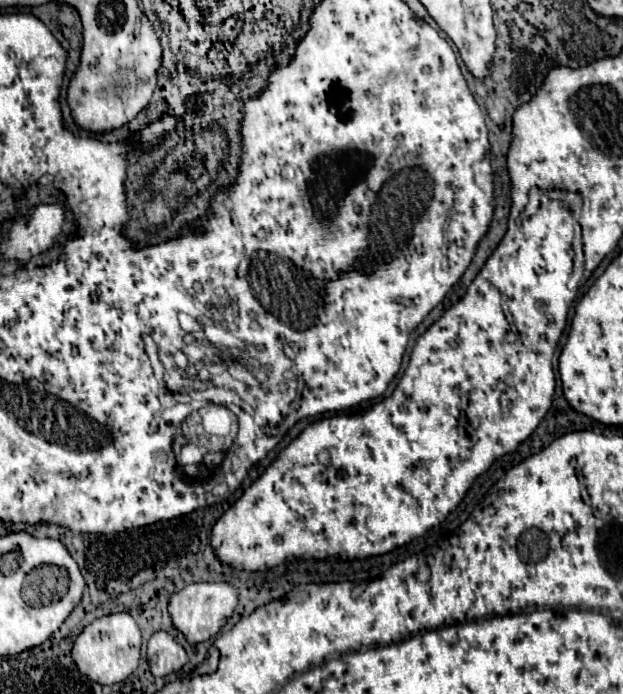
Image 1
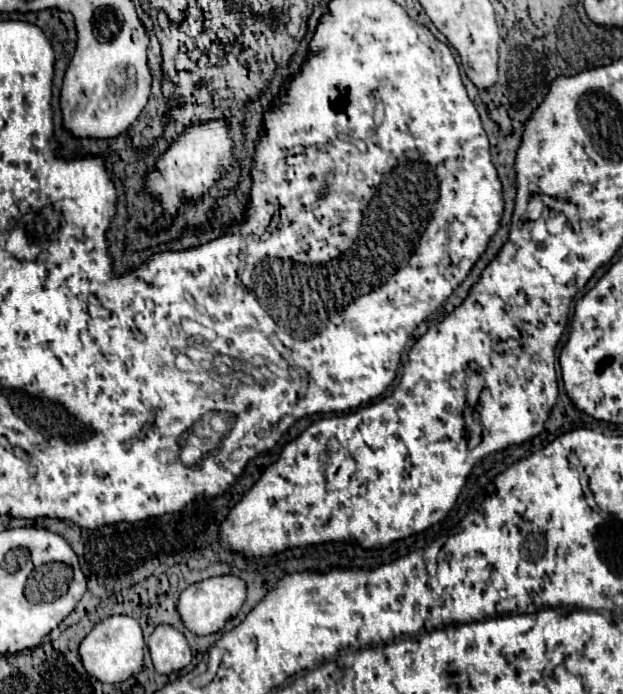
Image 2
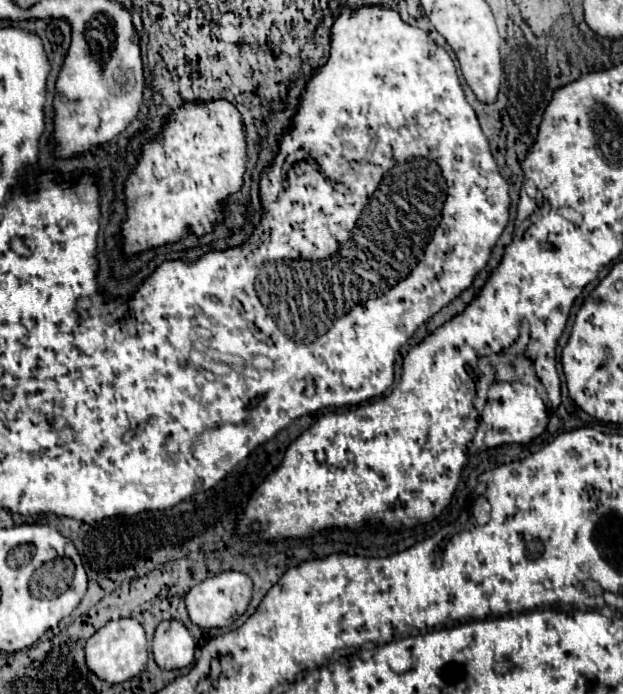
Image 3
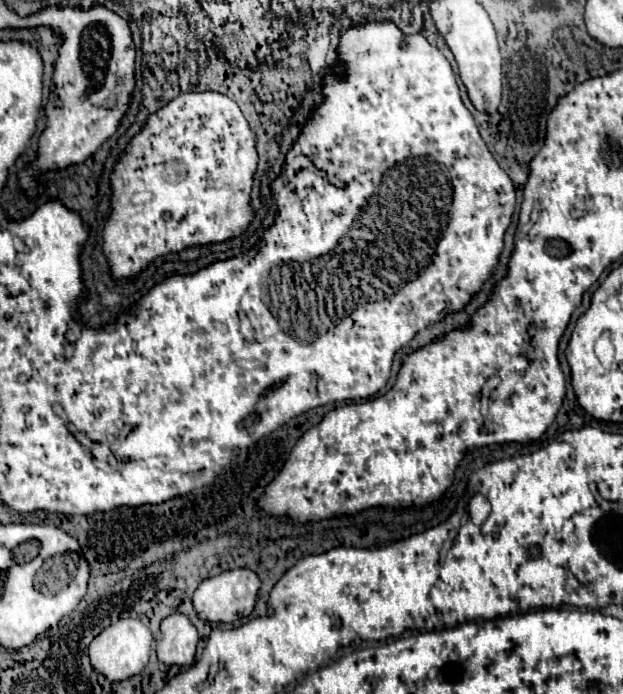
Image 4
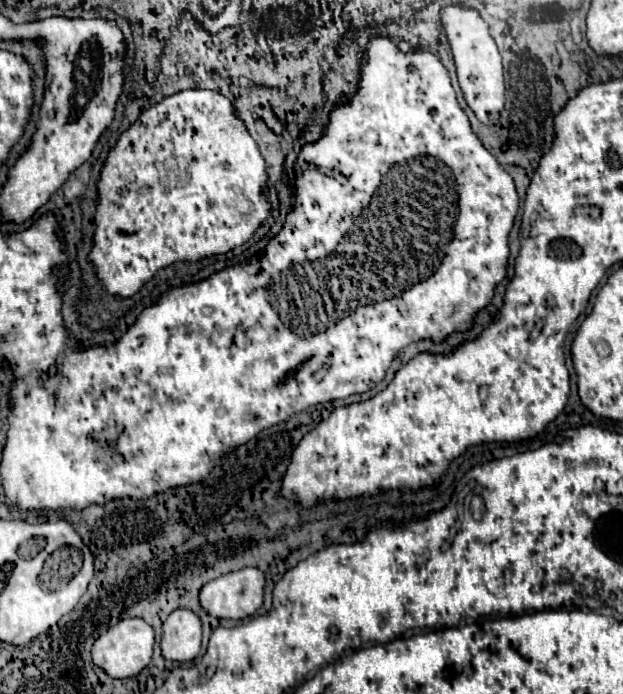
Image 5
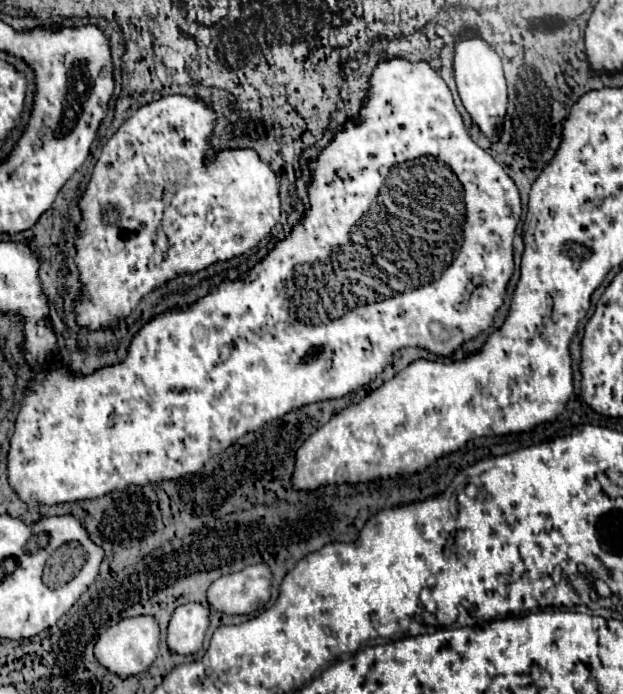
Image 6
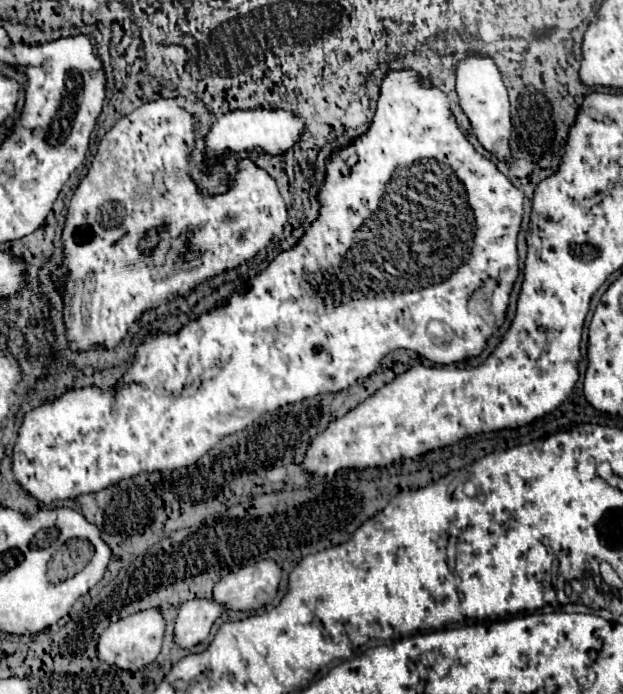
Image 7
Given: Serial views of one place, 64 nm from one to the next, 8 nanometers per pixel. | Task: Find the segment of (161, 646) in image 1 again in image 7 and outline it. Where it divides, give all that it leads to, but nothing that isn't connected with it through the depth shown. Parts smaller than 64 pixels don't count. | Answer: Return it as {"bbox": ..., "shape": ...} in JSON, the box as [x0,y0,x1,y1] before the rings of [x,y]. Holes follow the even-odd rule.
{"bbox":[174,600,224,648],"shape":[[[190,600],[178,610],[174,624],[174,642],[180,648],[194,648],[210,634],[214,620],[224,612],[224,606],[214,600]]]}

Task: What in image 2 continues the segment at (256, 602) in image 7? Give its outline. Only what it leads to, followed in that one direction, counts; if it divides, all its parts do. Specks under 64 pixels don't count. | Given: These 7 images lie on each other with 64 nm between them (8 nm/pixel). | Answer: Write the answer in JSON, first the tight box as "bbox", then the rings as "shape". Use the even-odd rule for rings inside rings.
{"bbox":[176,576,246,636],"shape":[[[218,576],[218,578],[208,578],[196,584],[190,584],[184,592],[178,596],[176,610],[180,614],[182,624],[194,632],[196,636],[208,636],[224,628],[224,624],[234,618],[240,610],[240,606],[246,600],[246,584],[236,578],[236,576]]]}

